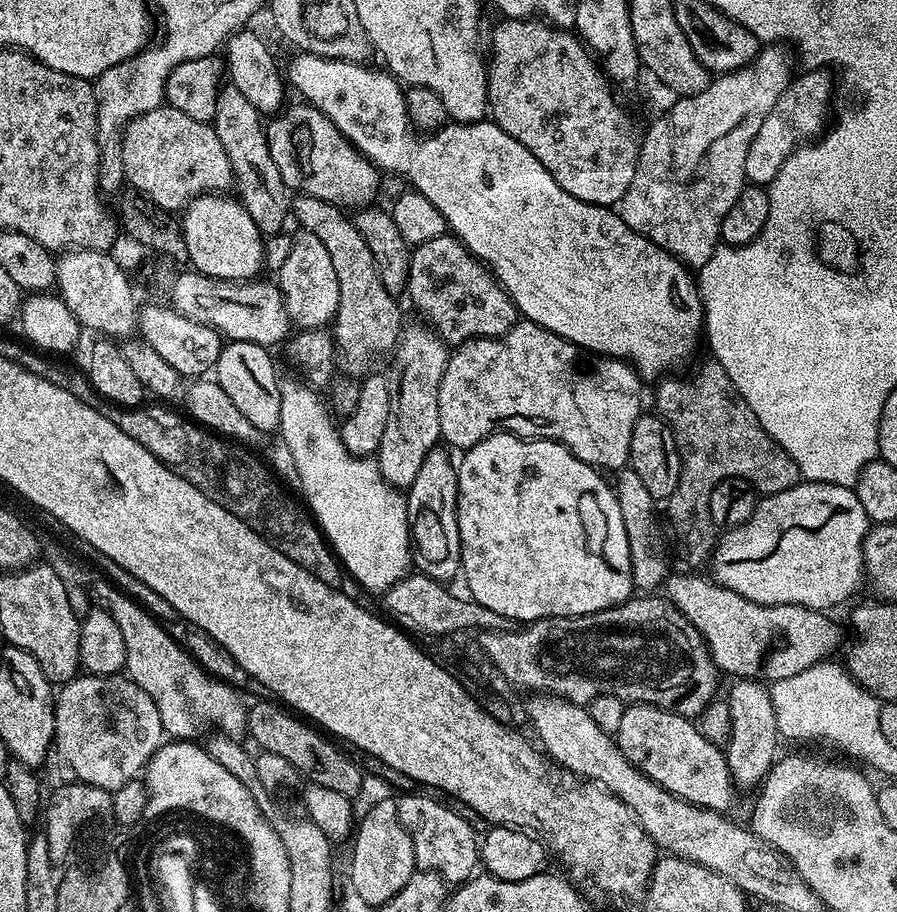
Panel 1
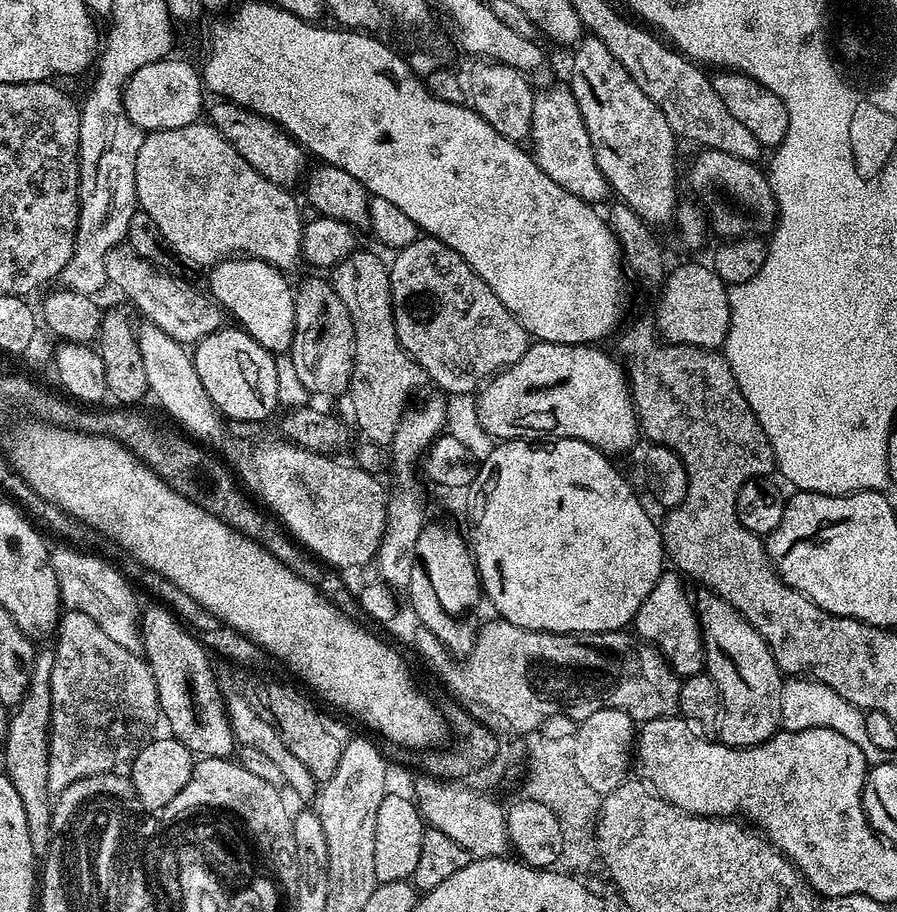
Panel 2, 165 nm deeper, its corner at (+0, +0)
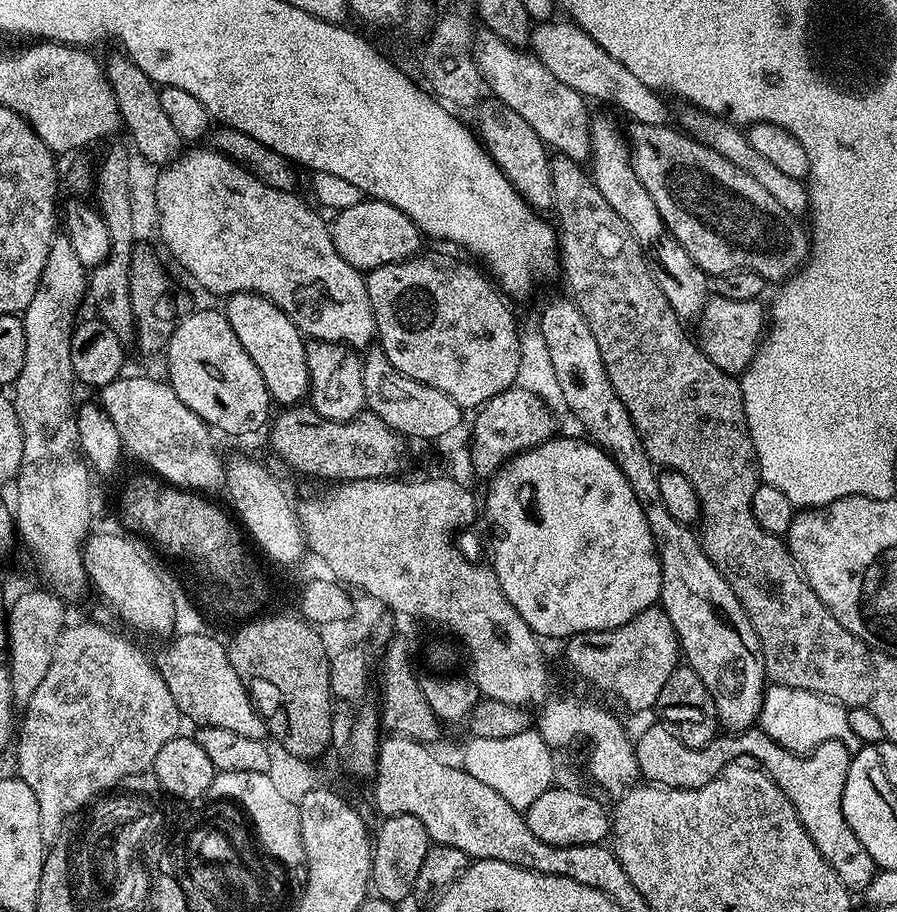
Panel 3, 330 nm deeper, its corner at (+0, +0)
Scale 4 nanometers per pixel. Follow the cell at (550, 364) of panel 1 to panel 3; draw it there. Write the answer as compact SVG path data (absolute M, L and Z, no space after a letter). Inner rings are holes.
M717 295L706 301L698 317L698 343L700 350L708 355L714 366L718 366L718 370L739 377L752 365L752 359L766 335L766 308L762 305L760 300L733 302L731 298Z

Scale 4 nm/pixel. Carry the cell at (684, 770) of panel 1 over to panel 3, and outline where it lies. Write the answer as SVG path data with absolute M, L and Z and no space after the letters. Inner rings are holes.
M653 722L640 737L635 737L634 743L641 777L665 788L701 788L725 766L736 762L740 755L752 755L755 763L785 792L786 798L797 811L806 834L810 834L814 846L818 846L822 858L830 862L834 873L845 887L849 890L863 890L876 875L878 869L875 862L870 854L866 854L862 842L858 842L854 830L850 830L842 814L842 790L846 786L850 759L842 742L822 742L822 746L818 746L813 752L801 754L778 746L759 727L753 726L735 734L717 735L704 748L691 748L678 742L678 738L674 738L671 730L663 724Z

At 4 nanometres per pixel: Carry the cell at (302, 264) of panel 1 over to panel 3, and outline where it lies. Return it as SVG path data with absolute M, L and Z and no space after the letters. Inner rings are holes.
M325 340L311 341L306 347L308 394L311 408L330 422L346 422L365 411L366 386L362 386L364 361L355 351Z

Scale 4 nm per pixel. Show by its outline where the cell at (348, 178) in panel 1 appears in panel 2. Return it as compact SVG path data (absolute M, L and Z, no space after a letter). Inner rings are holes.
M216 98L213 101L206 108L207 123L213 124L218 134L222 134L222 138L226 138L226 142L230 142L230 146L234 146L234 150L238 150L238 154L242 154L242 158L246 158L246 162L250 162L250 166L258 170L258 174L279 184L281 188L291 189L292 184L301 183L306 172L306 152L288 133L281 132L273 120L249 112L230 100Z

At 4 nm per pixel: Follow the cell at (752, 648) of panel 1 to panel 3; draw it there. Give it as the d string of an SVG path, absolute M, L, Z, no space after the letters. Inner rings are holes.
M659 606L642 610L642 614L617 628L569 636L564 646L569 666L590 687L620 700L628 712L655 709L658 694L662 694L662 686L666 686L666 678L670 678L682 660L680 640L670 618Z

